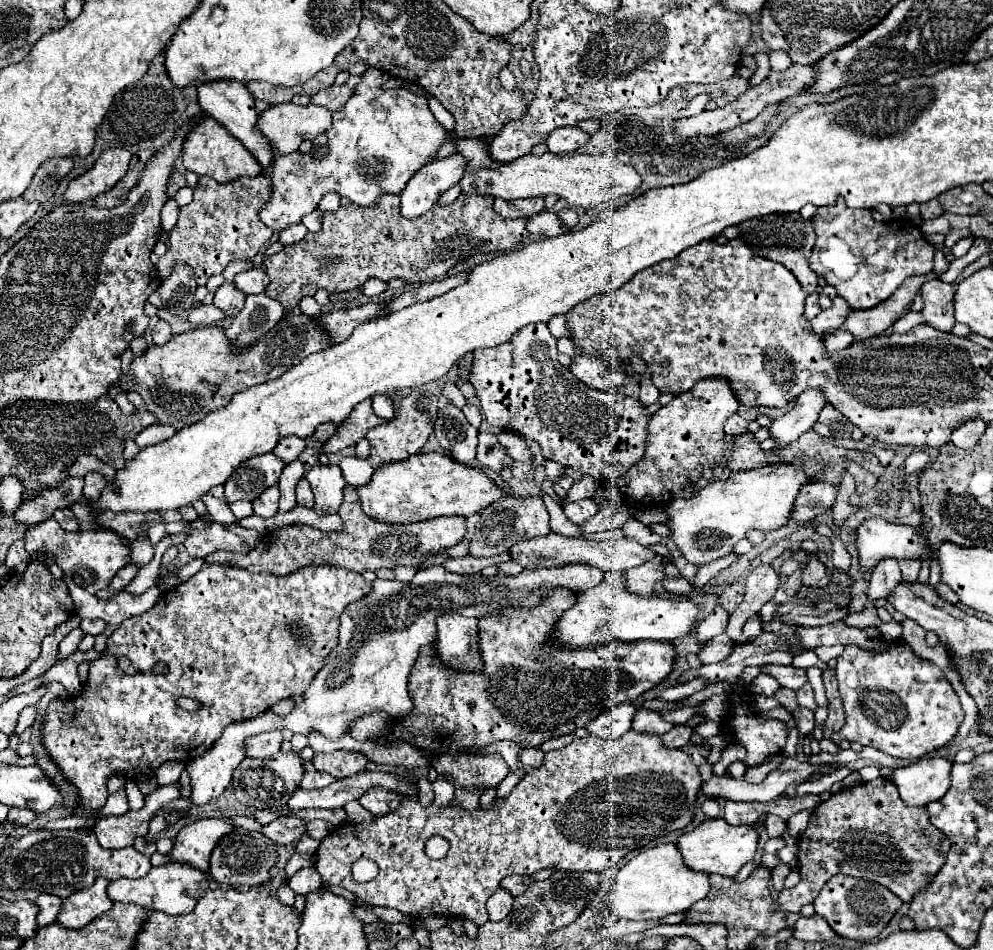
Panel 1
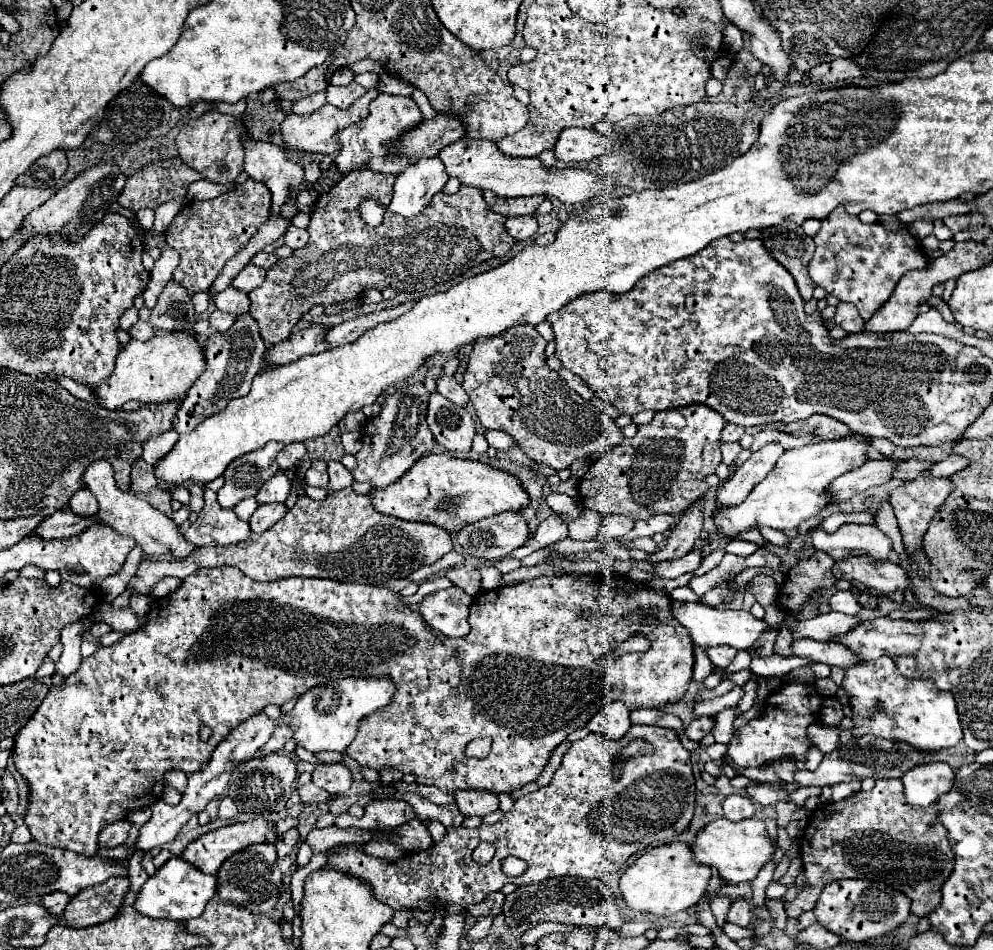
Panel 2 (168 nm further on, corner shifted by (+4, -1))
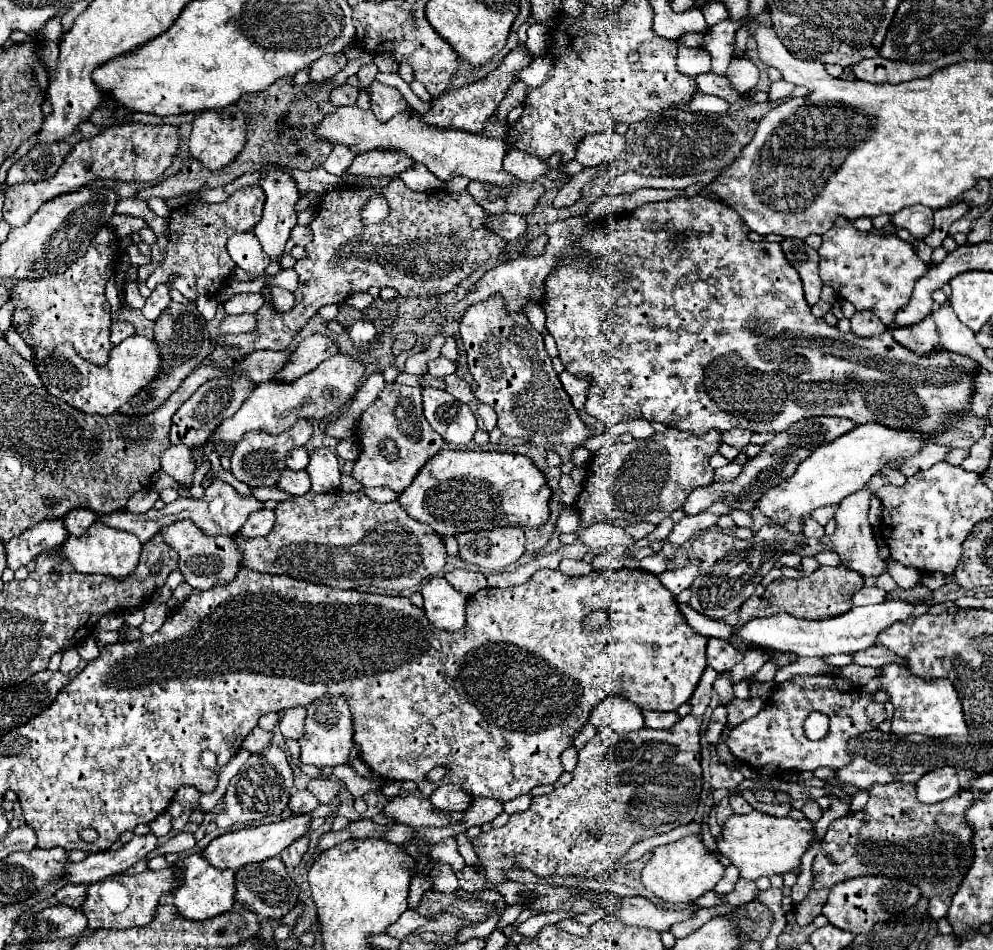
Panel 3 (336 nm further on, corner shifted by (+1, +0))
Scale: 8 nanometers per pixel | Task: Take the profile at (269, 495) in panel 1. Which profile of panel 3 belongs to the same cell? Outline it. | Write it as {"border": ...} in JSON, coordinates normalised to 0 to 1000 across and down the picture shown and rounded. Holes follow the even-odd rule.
{"border":[[[286,495],[282,505],[280,505],[280,514],[294,520],[294,522],[304,522],[312,516],[312,501],[306,495]]]}

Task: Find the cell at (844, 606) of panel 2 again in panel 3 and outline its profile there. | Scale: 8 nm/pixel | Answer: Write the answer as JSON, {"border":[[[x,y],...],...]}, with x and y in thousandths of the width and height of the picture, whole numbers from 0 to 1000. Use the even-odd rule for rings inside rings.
{"border":[[[868,619],[864,625],[860,625],[860,636],[862,638],[874,638],[874,636],[886,636],[892,632],[892,621],[888,619]]]}

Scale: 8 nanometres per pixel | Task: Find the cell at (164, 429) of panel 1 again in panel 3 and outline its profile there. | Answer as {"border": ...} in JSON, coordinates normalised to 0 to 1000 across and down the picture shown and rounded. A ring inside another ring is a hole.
{"border":[[[171,469],[163,478],[163,495],[173,501],[181,509],[193,509],[193,499],[195,499],[195,484],[193,484],[193,474],[187,469]]]}

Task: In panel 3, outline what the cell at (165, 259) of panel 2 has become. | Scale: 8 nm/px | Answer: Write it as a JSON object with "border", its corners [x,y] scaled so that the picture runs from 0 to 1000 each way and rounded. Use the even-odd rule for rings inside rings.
{"border":[[[161,299],[153,309],[151,314],[147,314],[147,322],[143,324],[143,331],[149,335],[149,337],[159,337],[159,333],[171,322],[171,309],[169,309],[169,303],[165,299]]]}

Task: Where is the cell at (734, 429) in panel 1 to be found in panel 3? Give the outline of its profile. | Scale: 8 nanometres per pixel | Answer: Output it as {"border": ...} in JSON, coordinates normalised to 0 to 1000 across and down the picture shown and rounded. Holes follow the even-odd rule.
{"border":[[[739,451],[739,453],[733,453],[727,457],[727,465],[739,469],[741,474],[747,474],[751,467],[755,467],[755,461],[757,461],[757,455],[745,453],[745,451]]]}

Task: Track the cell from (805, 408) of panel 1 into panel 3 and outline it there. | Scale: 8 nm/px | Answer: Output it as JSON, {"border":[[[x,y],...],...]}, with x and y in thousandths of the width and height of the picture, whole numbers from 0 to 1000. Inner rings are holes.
{"border":[[[723,526],[723,528],[719,528],[711,539],[707,539],[707,541],[689,543],[685,549],[679,552],[679,556],[677,556],[675,564],[671,566],[671,571],[681,573],[681,575],[691,573],[693,568],[699,566],[699,562],[703,562],[703,560],[719,554],[721,547],[723,547],[723,543],[731,541],[733,537],[735,537],[735,533],[733,533],[731,528],[727,528],[727,526]]]}

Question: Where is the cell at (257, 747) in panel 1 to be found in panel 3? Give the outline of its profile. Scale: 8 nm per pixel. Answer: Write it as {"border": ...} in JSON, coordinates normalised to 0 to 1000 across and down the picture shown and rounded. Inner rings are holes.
{"border":[[[308,745],[286,747],[284,756],[282,756],[282,762],[280,762],[284,775],[302,779],[306,775],[306,756],[308,756]]]}

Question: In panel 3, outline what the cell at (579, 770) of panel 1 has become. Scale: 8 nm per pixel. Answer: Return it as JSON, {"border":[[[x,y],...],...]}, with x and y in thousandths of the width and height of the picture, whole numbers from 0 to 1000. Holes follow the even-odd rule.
{"border":[[[711,703],[705,720],[701,722],[695,743],[697,749],[679,762],[675,768],[657,768],[647,766],[634,773],[620,773],[616,766],[604,766],[584,792],[582,804],[578,808],[578,819],[554,836],[536,840],[536,846],[530,855],[522,855],[514,859],[514,863],[499,874],[485,876],[475,884],[475,891],[485,907],[485,918],[469,912],[467,918],[459,918],[463,926],[463,935],[481,941],[493,931],[510,928],[510,918],[514,914],[532,914],[540,922],[584,922],[584,924],[600,924],[612,916],[624,901],[628,901],[640,886],[651,884],[661,878],[675,876],[687,867],[695,867],[701,859],[705,834],[707,834],[707,808],[705,808],[705,768],[709,749],[715,741],[717,720],[723,707],[719,703]]]}

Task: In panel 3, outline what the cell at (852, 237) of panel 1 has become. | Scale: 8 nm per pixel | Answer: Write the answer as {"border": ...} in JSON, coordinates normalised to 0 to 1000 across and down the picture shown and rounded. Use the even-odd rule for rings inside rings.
{"border":[[[846,227],[840,238],[828,248],[828,259],[824,263],[826,267],[826,293],[832,301],[840,303],[842,312],[848,316],[854,316],[860,320],[862,326],[880,326],[884,335],[896,345],[900,339],[902,328],[916,318],[920,299],[935,286],[935,278],[931,278],[922,265],[920,259],[906,253],[904,248],[882,248],[874,244],[866,244],[860,240],[856,232]]]}

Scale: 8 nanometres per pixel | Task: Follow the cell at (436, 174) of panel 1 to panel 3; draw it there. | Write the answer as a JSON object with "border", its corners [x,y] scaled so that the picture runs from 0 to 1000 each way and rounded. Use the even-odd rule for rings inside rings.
{"border":[[[417,173],[409,181],[403,183],[403,189],[417,202],[431,202],[431,200],[443,200],[445,192],[433,183],[433,179],[425,173]]]}

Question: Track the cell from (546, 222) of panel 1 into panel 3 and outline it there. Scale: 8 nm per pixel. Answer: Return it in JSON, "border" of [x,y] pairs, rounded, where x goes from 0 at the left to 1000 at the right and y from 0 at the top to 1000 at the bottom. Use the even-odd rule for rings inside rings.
{"border":[[[502,225],[502,227],[491,229],[489,240],[508,253],[518,253],[528,246],[530,229],[522,227],[522,225]]]}

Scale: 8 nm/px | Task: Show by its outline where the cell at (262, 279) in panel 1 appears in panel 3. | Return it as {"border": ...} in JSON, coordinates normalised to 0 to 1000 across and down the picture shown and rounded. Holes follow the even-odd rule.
{"border":[[[254,242],[236,246],[230,253],[228,261],[240,282],[258,291],[266,291],[266,282],[272,278],[272,272],[268,265],[264,265],[264,259],[260,257],[260,251],[256,248]]]}

